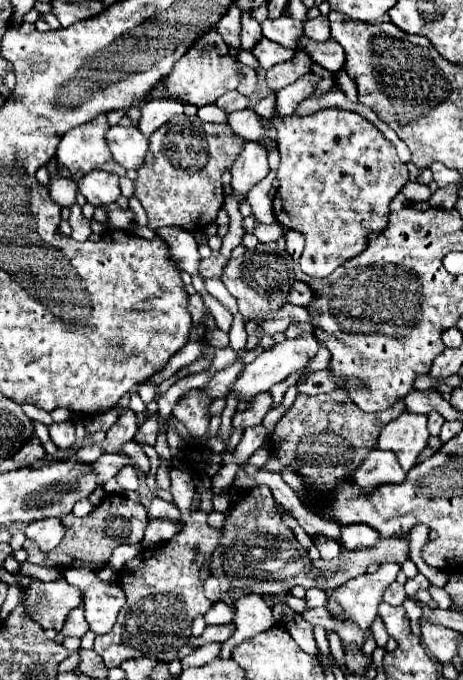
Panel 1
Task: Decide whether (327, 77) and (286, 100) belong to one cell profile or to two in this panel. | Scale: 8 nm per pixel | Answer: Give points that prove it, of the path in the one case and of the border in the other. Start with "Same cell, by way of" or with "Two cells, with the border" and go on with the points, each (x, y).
Two cells, with the border (312, 71), (315, 74), (318, 74), (318, 77), (320, 77), (319, 87), (315, 93)

